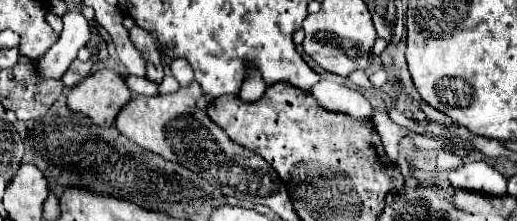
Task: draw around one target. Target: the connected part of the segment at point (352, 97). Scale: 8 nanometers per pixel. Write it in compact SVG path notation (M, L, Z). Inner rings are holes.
M320 81L316 83L310 93L318 99L318 103L326 109L332 111L346 111L348 115L356 117L356 115L366 115L372 117L372 107L368 103L368 99L360 93L354 91L350 87L344 87L340 83L332 83L332 81Z

